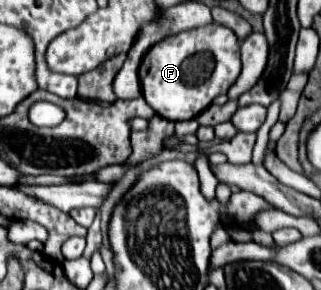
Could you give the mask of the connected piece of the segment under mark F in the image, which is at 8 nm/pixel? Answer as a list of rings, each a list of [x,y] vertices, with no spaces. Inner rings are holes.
[[[217,23],[169,35],[155,43],[139,65],[139,81],[145,101],[157,115],[169,121],[195,119],[211,101],[227,93],[241,71],[239,41],[235,33]]]

